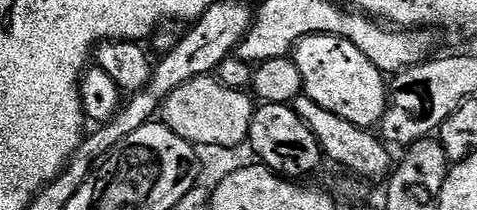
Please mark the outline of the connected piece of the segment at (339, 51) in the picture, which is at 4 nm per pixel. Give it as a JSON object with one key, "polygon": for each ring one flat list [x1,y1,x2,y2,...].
{"polygon":[[307,36,296,43,294,59,302,74,303,95,359,128,372,130,379,125,388,109,390,84,385,73,380,72,354,42,337,36]]}

